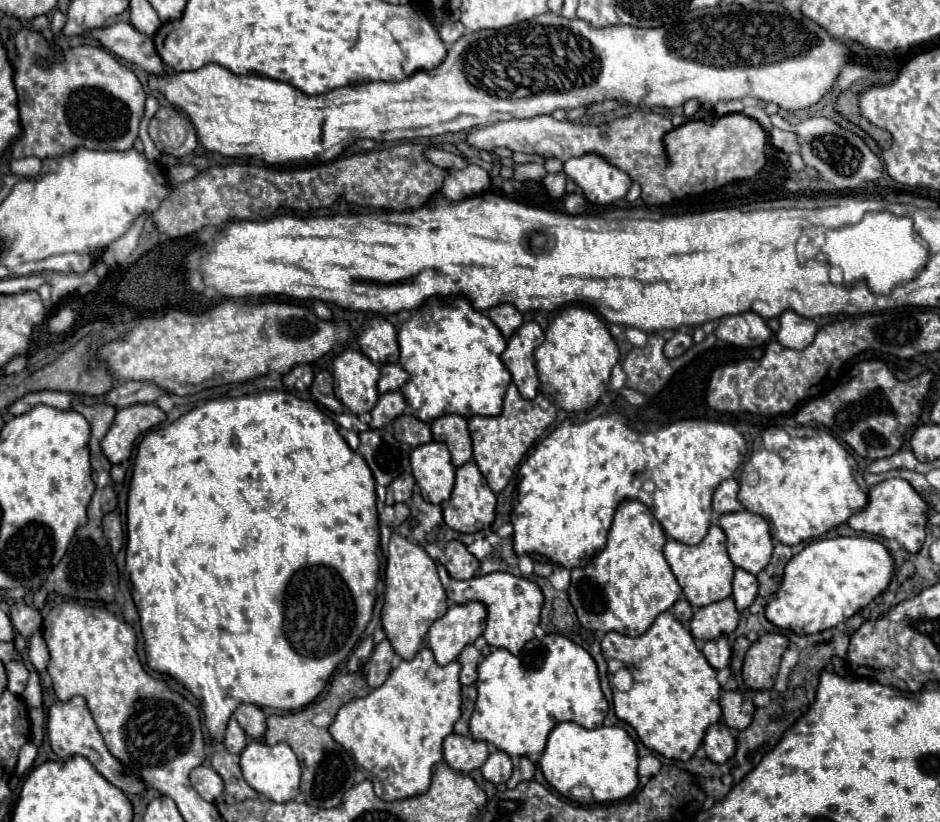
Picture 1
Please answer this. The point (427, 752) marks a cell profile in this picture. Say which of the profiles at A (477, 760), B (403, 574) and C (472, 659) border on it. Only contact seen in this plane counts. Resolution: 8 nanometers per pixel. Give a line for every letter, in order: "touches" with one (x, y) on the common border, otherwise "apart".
A: touches (442, 745)
B: touches (413, 656)
C: touches (459, 672)

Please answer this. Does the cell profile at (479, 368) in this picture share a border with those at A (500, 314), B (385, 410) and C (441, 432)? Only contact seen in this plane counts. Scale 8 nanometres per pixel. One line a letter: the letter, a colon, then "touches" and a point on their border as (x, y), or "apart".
A: touches (495, 325)
B: touches (404, 399)
C: touches (450, 413)

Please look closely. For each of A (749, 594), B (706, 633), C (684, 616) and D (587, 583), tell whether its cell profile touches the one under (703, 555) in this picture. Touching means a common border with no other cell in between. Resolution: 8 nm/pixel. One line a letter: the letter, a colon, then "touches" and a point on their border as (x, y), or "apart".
A: touches (732, 581)
B: touches (713, 602)
C: touches (689, 602)
D: touches (670, 568)

